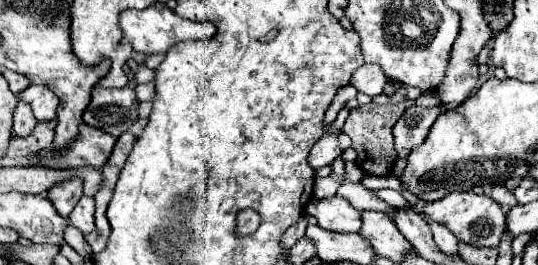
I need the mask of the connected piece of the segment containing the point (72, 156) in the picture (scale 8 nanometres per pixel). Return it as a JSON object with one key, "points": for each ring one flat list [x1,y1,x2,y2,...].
{"points":[[81,124,79,136,73,140,65,154,41,154,41,164,47,168,97,168,101,170,109,160,117,138,101,132,99,128]]}

